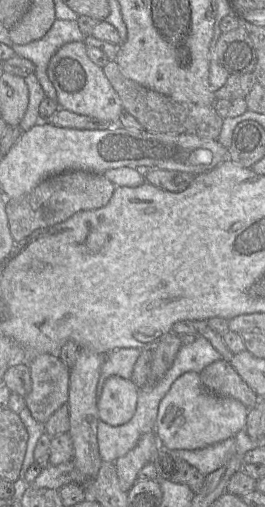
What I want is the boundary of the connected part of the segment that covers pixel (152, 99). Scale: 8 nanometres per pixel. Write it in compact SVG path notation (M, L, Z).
M116 60L109 61L102 68L104 74L119 95L124 110L133 115L143 128L150 132L159 133L186 133L202 138L218 140L223 118L217 113L213 105L198 105L192 102L178 102L170 97L146 88L125 77Z

